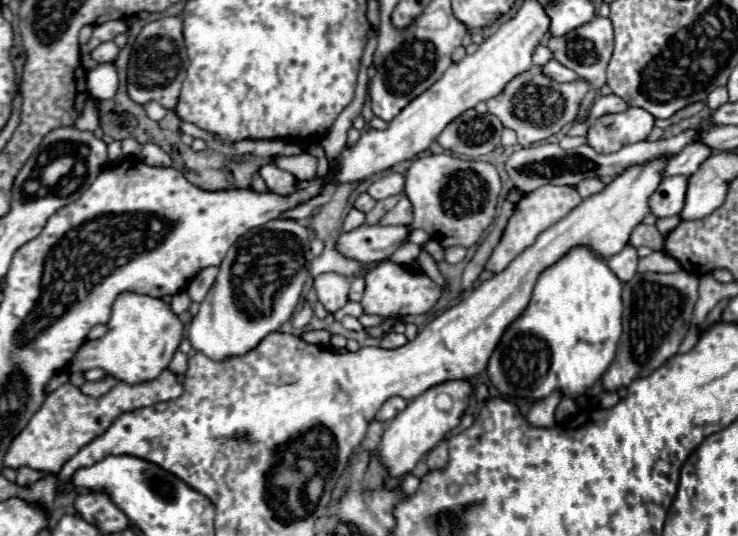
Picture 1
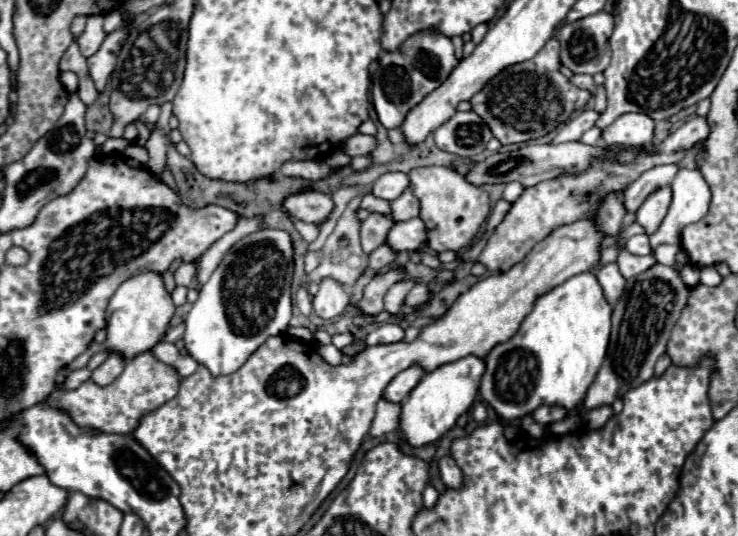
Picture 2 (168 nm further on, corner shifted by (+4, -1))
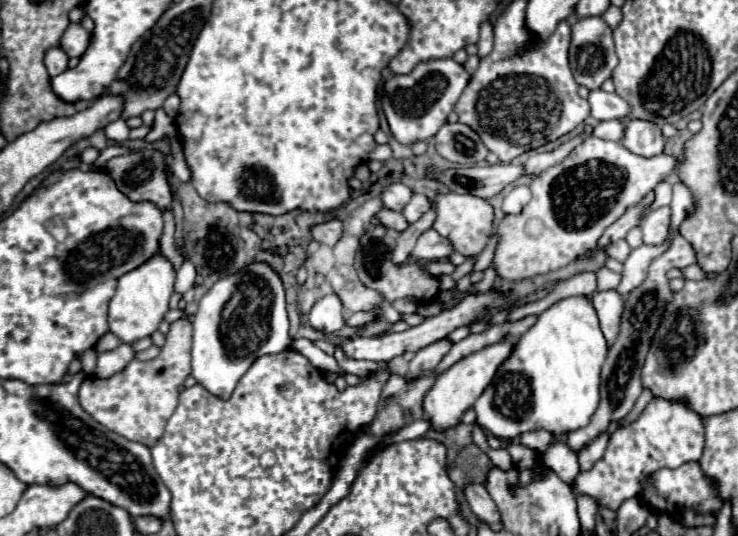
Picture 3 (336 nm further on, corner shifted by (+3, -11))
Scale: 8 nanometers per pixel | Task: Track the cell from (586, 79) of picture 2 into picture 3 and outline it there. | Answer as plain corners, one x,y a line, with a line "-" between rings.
603,89
591,91
589,103
591,103
591,115
599,121
623,119
631,111
631,107
629,107
629,103
625,103
625,99
621,99
617,93
607,93

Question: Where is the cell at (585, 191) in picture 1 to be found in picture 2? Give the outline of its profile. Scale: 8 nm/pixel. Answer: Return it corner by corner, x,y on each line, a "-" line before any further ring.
606,193
606,195
600,199
596,217
600,219
600,223
602,223
606,235
616,235
616,233
620,231
624,213
626,213
626,209
624,209
624,205
622,205
622,201
618,199
616,193

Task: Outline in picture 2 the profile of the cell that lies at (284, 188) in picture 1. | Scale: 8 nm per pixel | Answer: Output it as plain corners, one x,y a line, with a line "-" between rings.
308,189
308,193
292,193
288,201
284,201
284,207
298,219
306,223
322,223
328,213
332,211
334,203
326,193
316,193
316,189

